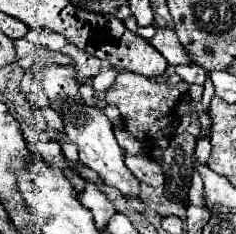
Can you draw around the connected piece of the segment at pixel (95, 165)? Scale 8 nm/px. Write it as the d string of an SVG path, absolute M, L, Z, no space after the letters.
M50 65L50 67L44 67L40 73L42 73L42 81L40 81L42 91L46 93L50 107L54 111L58 111L58 115L62 117L66 135L78 145L82 165L96 171L106 185L120 189L128 197L138 197L140 183L138 183L138 179L134 179L134 175L130 175L128 167L122 163L122 149L116 143L116 137L112 133L112 123L108 121L106 113L100 107L88 105L82 99L80 91L78 91L80 83L76 79L76 69L74 67L62 67L62 65Z

